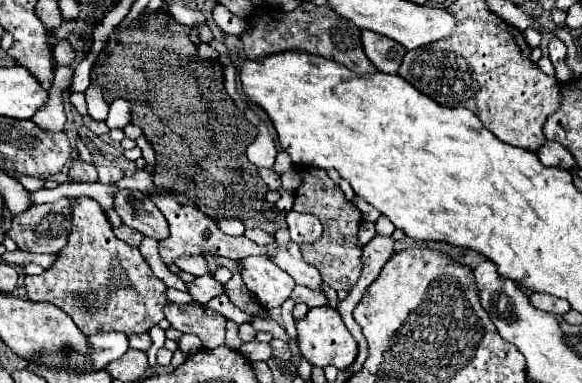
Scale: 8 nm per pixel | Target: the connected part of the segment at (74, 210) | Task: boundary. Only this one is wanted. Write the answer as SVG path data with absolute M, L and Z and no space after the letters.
M72 198L70 214L72 228L68 244L62 248L56 262L44 274L24 278L28 298L62 308L86 336L98 332L148 332L164 318L162 308L168 304L164 294L166 284L152 274L138 248L114 236L96 200Z

